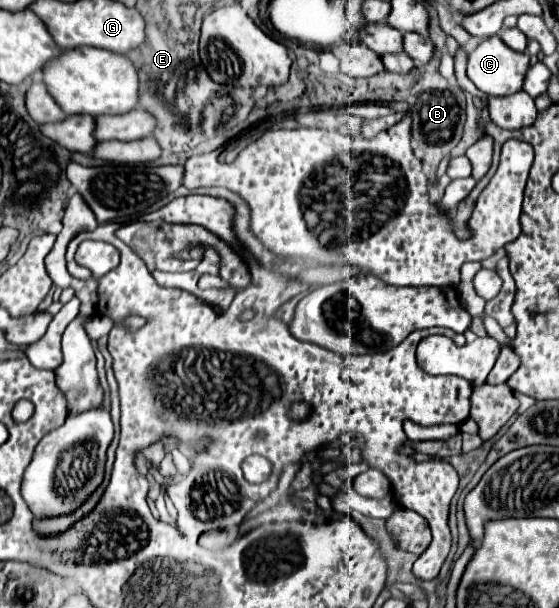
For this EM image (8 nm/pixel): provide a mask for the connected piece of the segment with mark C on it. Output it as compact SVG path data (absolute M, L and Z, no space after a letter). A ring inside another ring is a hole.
M497 35L483 39L473 51L467 55L467 77L475 83L479 91L485 95L511 95L515 91L521 91L525 73L529 69L529 55L527 53L517 53L509 49Z

